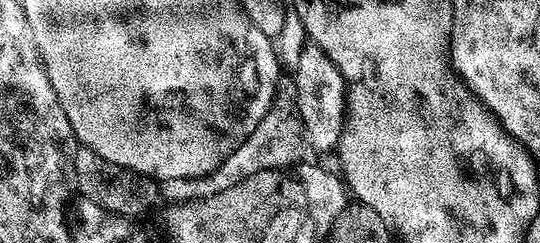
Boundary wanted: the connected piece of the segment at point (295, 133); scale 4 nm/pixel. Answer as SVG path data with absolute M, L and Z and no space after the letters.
M289 73L280 74L274 89L273 101L266 111L265 117L258 122L249 135L211 174L199 178L167 178L160 180L160 198L168 204L178 205L190 203L193 200L203 200L205 197L216 196L240 184L246 177L265 171L284 170L298 164L303 151L303 122L300 110L297 109L297 87L294 76Z

